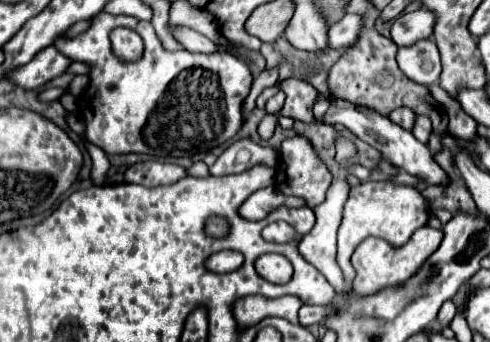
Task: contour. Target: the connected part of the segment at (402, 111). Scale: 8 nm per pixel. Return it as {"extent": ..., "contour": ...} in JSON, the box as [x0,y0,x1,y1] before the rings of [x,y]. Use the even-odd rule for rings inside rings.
{"extent":[389,107,415,129],"contour":[[[399,107],[399,109],[391,111],[389,117],[391,117],[391,121],[395,121],[397,125],[401,125],[405,129],[413,129],[413,125],[415,125],[415,113],[407,107]]]}

